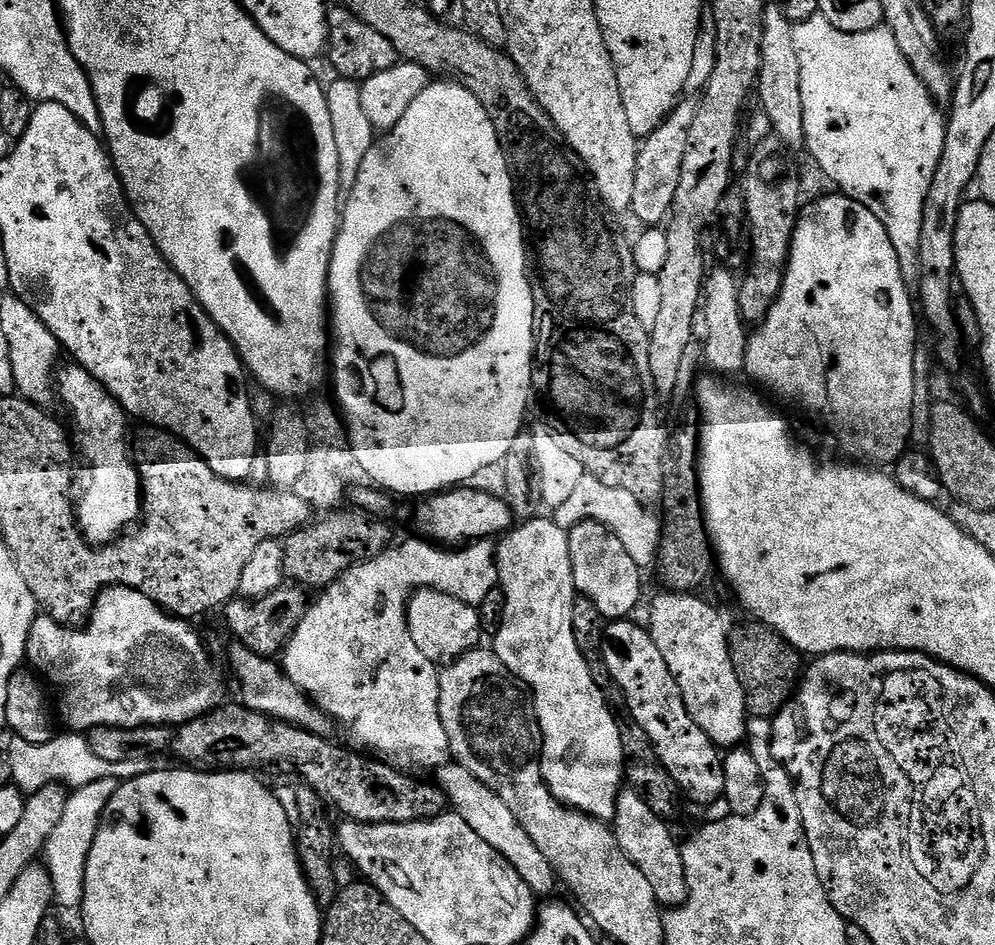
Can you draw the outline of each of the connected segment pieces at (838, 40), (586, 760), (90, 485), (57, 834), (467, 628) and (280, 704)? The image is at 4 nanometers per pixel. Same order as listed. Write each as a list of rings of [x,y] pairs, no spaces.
[[[815,15],[808,20],[801,20],[794,27],[794,43],[798,49],[798,58],[802,65],[802,110],[806,122],[806,152],[816,159],[816,164],[837,184],[839,191],[845,196],[862,202],[886,226],[886,234],[890,234],[890,242],[894,242],[894,250],[898,250],[898,262],[902,266],[904,279],[912,282],[921,275],[920,270],[920,243],[922,242],[922,214],[926,206],[926,194],[930,190],[930,182],[934,178],[934,170],[938,170],[938,162],[944,153],[944,130],[946,127],[946,116],[941,105],[933,100],[926,86],[914,72],[910,62],[898,48],[898,42],[894,34],[887,27],[881,26],[869,32],[850,34],[838,30],[825,16]]]
[[[540,519],[517,523],[499,541],[501,544],[495,545],[496,579],[504,592],[504,616],[494,632],[494,651],[521,685],[528,689],[536,705],[536,717],[540,723],[540,769],[550,794],[554,794],[568,808],[576,808],[587,816],[608,822],[612,819],[616,799],[625,783],[618,716],[608,708],[601,690],[590,678],[586,653],[578,646],[578,642],[574,642],[572,617],[578,593],[570,566],[567,531],[559,528],[555,519]]]
[[[68,362],[68,365],[61,367],[58,372],[58,400],[68,407],[68,412],[72,415],[72,424],[70,423],[70,432],[74,437],[74,448],[80,456],[89,464],[89,468],[84,468],[75,473],[74,476],[74,507],[76,509],[76,522],[80,526],[81,532],[84,534],[84,539],[93,546],[103,546],[112,543],[113,540],[117,539],[121,534],[127,533],[129,529],[133,527],[141,519],[142,516],[142,489],[140,486],[140,470],[139,467],[134,463],[134,452],[130,447],[130,440],[128,444],[128,423],[130,423],[130,417],[127,412],[124,411],[122,405],[116,401],[109,392],[107,392],[96,379],[75,362]]]
[[[99,780],[90,782],[90,786],[75,789],[74,794],[69,795],[66,814],[62,814],[62,822],[58,822],[58,830],[54,830],[54,834],[48,840],[48,847],[42,853],[47,870],[52,876],[52,891],[57,905],[76,909],[83,905],[86,858],[90,854],[90,846],[94,846],[94,834],[98,830],[102,814],[110,798],[114,798],[116,790],[115,783]]]
[[[418,588],[412,593],[408,600],[408,629],[410,638],[414,638],[414,646],[418,646],[418,650],[437,666],[465,656],[482,644],[479,611],[473,605],[433,588]]]
[[[236,642],[228,652],[228,660],[232,663],[232,672],[240,683],[239,699],[250,710],[258,710],[262,714],[271,716],[273,720],[285,720],[299,728],[305,728],[319,736],[331,737],[333,735],[334,721],[327,716],[322,709],[317,708],[311,700],[305,696],[304,691],[284,673],[283,667],[275,659],[260,656],[252,652],[246,645]]]

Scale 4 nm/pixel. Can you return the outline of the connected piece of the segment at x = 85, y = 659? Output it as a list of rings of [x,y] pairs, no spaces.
[[[115,584],[96,597],[96,605],[83,626],[65,626],[37,615],[30,626],[26,660],[60,691],[60,712],[80,734],[90,728],[179,726],[213,712],[226,700],[224,680],[192,627],[189,621],[158,607],[146,594]]]

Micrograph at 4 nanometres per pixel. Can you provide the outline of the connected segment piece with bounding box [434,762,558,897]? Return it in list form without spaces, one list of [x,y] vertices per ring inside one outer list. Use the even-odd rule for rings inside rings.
[[[455,762],[440,765],[435,769],[434,776],[435,783],[443,790],[456,815],[462,818],[462,822],[466,822],[466,826],[470,826],[470,830],[474,830],[474,834],[478,834],[478,838],[482,838],[482,842],[490,842],[490,846],[494,846],[494,850],[498,850],[498,854],[502,854],[502,858],[506,858],[506,862],[510,862],[514,870],[518,870],[522,882],[530,886],[533,894],[537,897],[548,896],[555,890],[556,884],[558,888],[556,871],[552,869],[550,862],[546,862],[546,854],[542,854],[542,850],[534,846],[530,834],[522,830],[518,818],[514,818],[514,814],[506,807],[506,802],[502,802],[502,798],[498,798],[498,794],[490,790],[490,786],[474,778],[470,770]]]

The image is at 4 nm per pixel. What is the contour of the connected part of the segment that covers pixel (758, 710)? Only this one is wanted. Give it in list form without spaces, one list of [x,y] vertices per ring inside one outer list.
[[[747,622],[733,627],[728,634],[730,662],[734,662],[734,670],[738,674],[738,682],[742,682],[744,701],[748,704],[752,716],[775,717],[776,713],[792,699],[801,679],[802,653],[782,634],[778,634],[770,626],[759,622]]]

